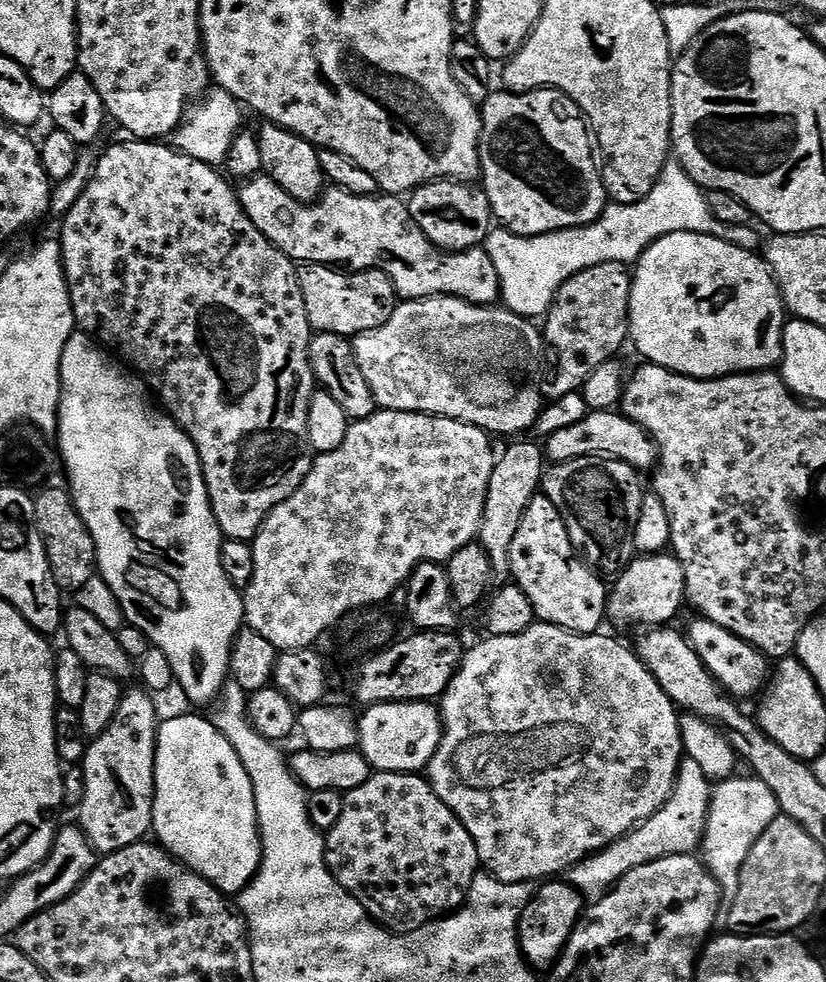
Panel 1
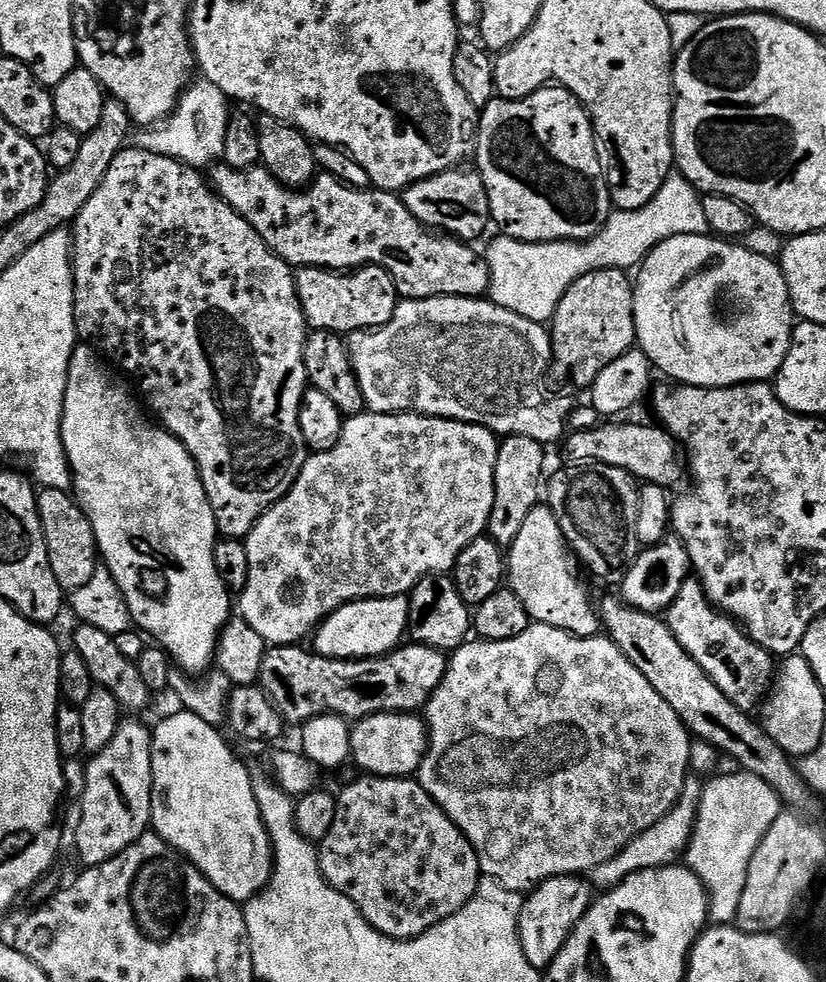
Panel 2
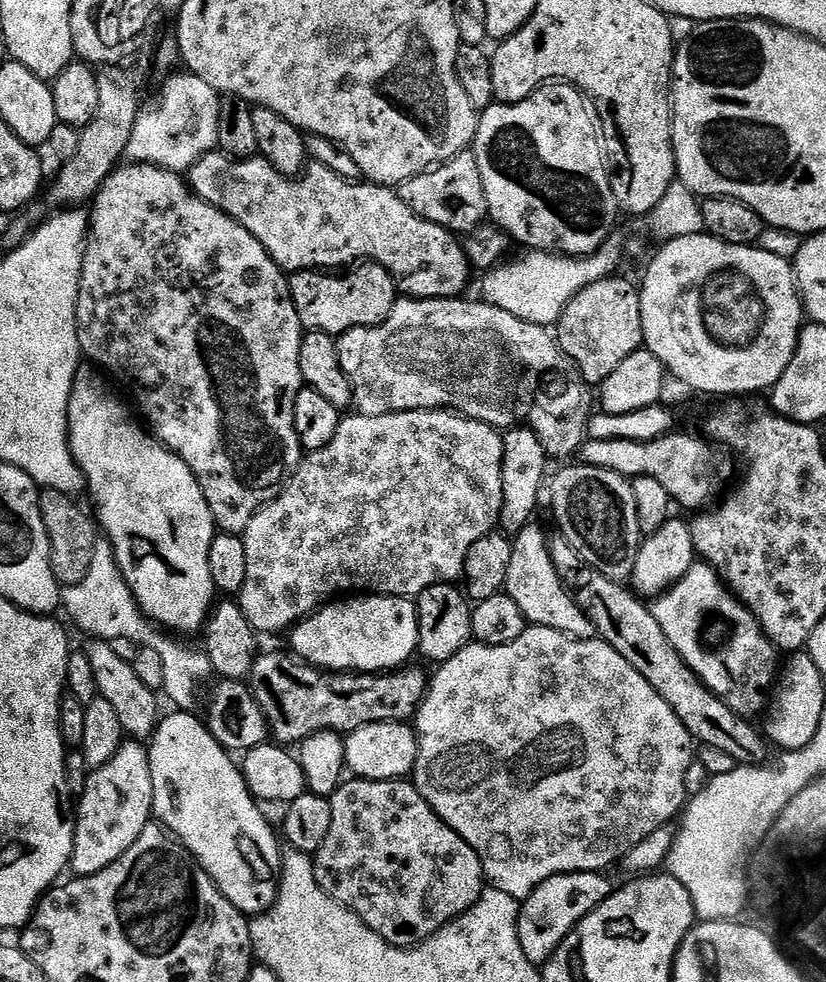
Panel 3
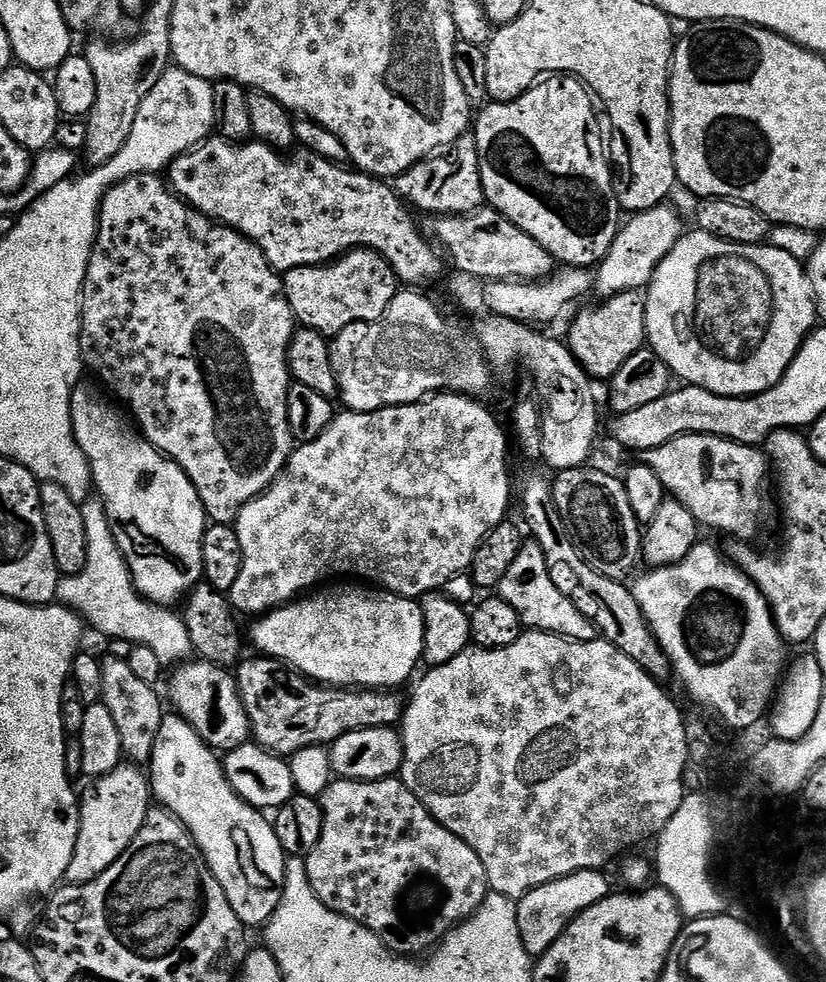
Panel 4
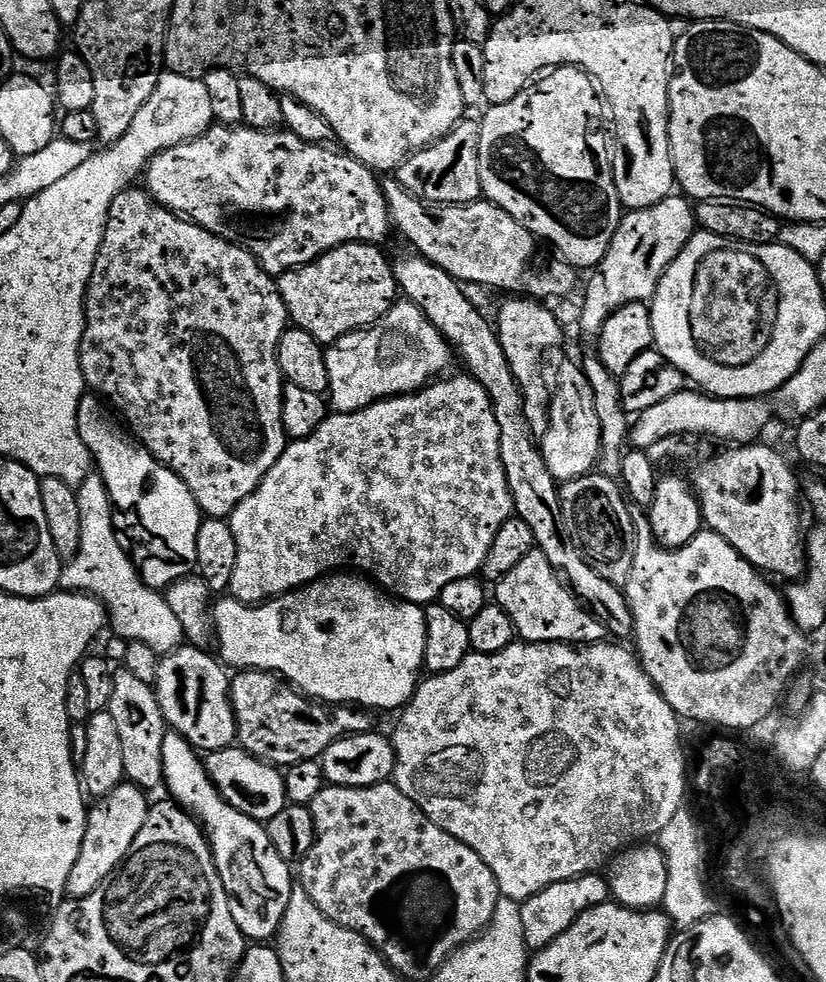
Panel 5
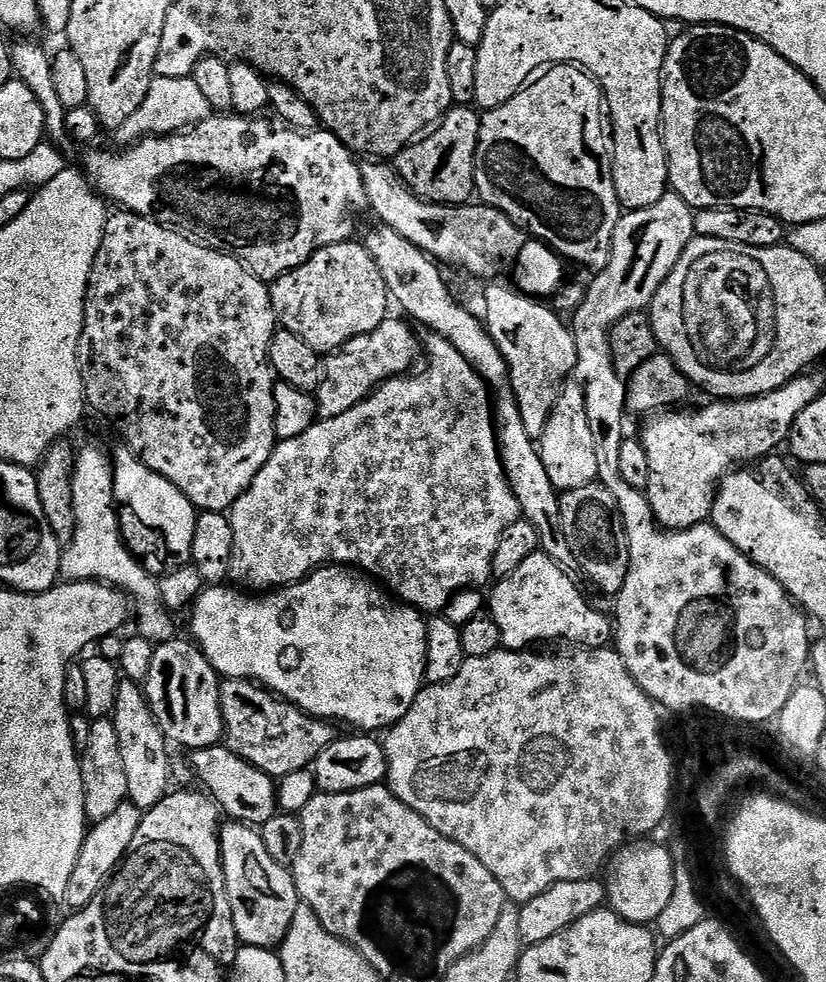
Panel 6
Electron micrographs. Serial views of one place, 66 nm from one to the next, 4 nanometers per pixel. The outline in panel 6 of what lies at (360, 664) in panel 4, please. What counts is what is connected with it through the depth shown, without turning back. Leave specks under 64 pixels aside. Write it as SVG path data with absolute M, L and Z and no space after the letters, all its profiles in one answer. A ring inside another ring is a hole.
M325 566L317 568L297 584L289 584L286 588L278 588L267 594L252 594L247 591L237 590L232 586L208 586L191 605L192 633L191 639L195 641L205 658L214 666L216 675L230 680L250 680L277 695L282 700L288 701L295 708L300 708L319 719L329 722L339 722L341 725L353 724L356 730L372 730L368 728L387 729L397 724L404 715L414 706L416 695L425 683L424 667L426 662L426 630L428 625L425 617L417 609L393 598L379 583L373 582L365 573L359 570L349 570L344 566Z

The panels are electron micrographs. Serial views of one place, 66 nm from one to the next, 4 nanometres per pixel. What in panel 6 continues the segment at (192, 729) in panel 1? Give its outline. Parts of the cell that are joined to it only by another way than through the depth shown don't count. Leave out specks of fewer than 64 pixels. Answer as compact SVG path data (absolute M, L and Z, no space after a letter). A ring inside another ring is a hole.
M239 822L225 823L220 829L220 861L224 867L230 914L241 945L279 949L294 922L296 909L302 904L291 871L270 858L266 842L262 842L255 827Z

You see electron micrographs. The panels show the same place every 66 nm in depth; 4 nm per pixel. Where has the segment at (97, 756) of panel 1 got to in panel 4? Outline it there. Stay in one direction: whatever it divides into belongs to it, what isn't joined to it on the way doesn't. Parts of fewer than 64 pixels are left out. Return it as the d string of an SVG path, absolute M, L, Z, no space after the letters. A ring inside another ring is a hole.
M121 762L111 774L95 781L96 792L90 793L85 800L83 797L78 842L66 877L68 884L86 884L110 870L144 828L154 797L149 777L139 771L143 772L135 763Z

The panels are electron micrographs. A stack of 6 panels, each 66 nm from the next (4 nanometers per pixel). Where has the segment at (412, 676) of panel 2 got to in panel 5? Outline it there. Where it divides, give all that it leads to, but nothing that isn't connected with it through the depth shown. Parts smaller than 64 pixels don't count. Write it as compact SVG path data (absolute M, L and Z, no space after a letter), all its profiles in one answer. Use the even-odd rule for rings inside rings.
M240 670L231 677L230 687L239 747L265 764L291 766L307 760L319 761L334 742L374 728L371 711L317 702L275 672Z

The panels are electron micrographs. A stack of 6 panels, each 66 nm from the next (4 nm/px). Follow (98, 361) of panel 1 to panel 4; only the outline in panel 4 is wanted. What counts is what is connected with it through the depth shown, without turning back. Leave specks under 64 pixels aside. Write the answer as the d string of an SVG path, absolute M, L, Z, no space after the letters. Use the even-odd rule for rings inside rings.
M77 386L72 395L74 438L78 446L82 446L82 454L86 454L90 462L95 491L112 523L112 533L122 550L124 561L128 563L134 586L151 604L176 606L176 603L180 604L204 580L202 538L206 517L198 498L198 490L194 490L194 482L190 482L188 475L173 460L162 455L153 444L149 444L115 403L107 404L94 389L84 387Z

